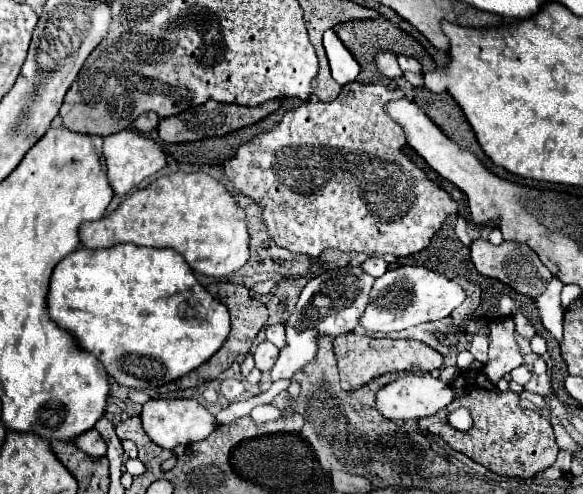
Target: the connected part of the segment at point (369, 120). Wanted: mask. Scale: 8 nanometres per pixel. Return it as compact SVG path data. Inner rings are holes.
M348 83L342 87L340 95L330 101L330 103L322 103L322 101L306 101L302 103L298 109L292 109L288 111L282 121L268 133L260 133L256 135L252 141L248 141L246 145L242 145L238 149L238 153L224 163L224 173L228 175L228 179L232 181L232 185L246 197L250 197L258 207L260 207L260 213L264 217L264 223L266 223L266 229L268 229L268 235L274 239L274 243L278 247L284 247L292 253L304 253L304 255L310 255L310 257L318 257L322 251L326 249L338 249L338 251L356 251L356 253L364 253L364 255L376 255L376 257L382 257L382 255L394 255L394 257L406 257L406 255L412 255L416 251L422 251L430 245L430 239L434 237L434 233L440 229L440 225L444 223L444 219L452 213L458 211L458 203L438 185L434 185L428 175L416 167L412 163L412 159L402 151L404 145L406 145L406 139L404 139L404 131L402 127L398 127L396 121L392 121L386 113L384 113L384 105L392 99L402 99L406 97L404 89L396 87L396 89L390 89L386 85L366 85L366 83Z

